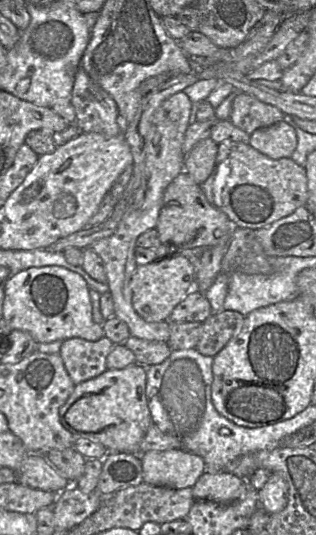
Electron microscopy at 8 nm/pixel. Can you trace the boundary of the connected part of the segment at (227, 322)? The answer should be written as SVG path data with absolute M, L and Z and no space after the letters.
M237 311L212 313L202 322L202 333L195 347L201 354L215 357L242 327L245 316Z

